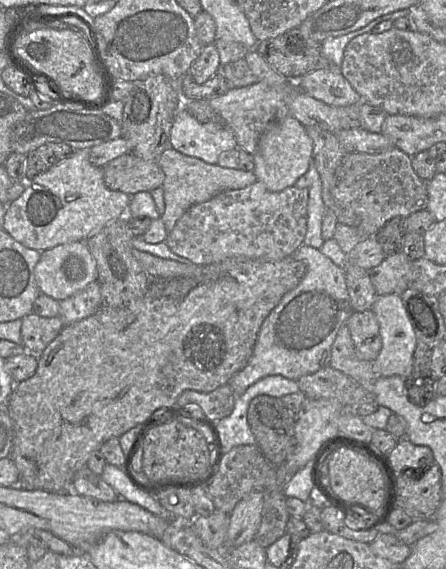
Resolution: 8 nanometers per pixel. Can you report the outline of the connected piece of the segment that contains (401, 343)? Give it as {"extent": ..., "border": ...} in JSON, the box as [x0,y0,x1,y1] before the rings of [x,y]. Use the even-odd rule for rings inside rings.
{"extent":[372,293,417,377],"border":[[[399,293],[379,296],[372,306],[380,326],[382,348],[377,358],[372,362],[377,376],[390,377],[399,375],[407,377],[412,372],[413,353],[417,338]]]}

